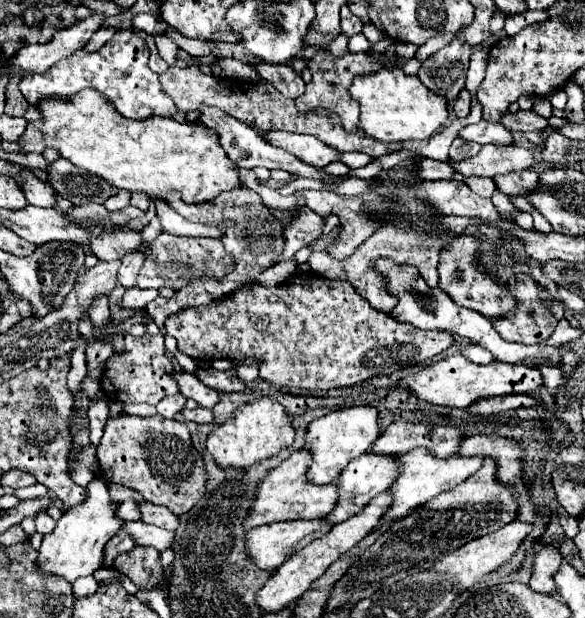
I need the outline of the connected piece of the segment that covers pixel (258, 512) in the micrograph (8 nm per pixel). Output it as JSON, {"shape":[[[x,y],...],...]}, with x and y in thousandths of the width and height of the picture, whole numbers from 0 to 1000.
{"shape":[[[503,730],[479,756],[465,759],[448,778],[441,801],[431,811],[431,827],[417,846],[417,856],[431,856],[441,850],[489,843],[489,840],[547,840],[557,837],[574,811],[578,811],[578,788],[574,782],[564,785],[537,785],[523,775],[523,756],[530,756],[530,730]]]}

